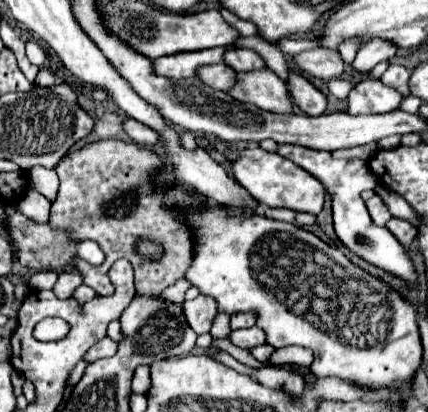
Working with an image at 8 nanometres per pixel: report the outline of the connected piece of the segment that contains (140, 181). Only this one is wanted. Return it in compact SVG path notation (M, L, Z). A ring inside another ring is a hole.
M101 140L101 142L85 144L81 150L63 158L59 162L59 166L55 168L59 178L61 178L61 186L59 186L59 196L51 206L49 224L53 228L69 230L75 240L87 240L89 238L89 240L95 240L101 244L101 248L105 252L105 262L101 266L89 266L83 260L71 262L71 266L79 268L79 272L83 274L83 282L87 286L91 286L99 296L111 296L115 292L115 286L111 284L107 270L119 258L127 258L131 262L131 266L135 270L135 290L139 294L161 294L167 286L171 286L181 276L185 276L187 266L191 264L193 242L191 242L189 228L185 226L185 222L177 210L163 206L163 192L155 192L155 186L161 186L161 184L153 182L153 174L159 172L161 166L163 166L161 158L147 148L141 148L137 144L127 144L121 140ZM139 240L149 240L149 242L161 244L165 248L163 256L159 260L143 258L135 250Z

